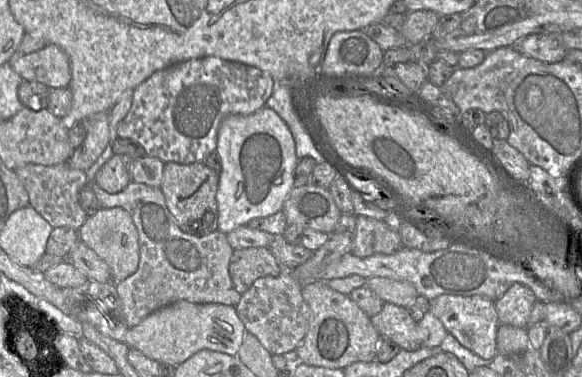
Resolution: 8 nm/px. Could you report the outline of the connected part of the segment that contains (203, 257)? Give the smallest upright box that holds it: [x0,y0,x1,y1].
[89,181,242,328]

